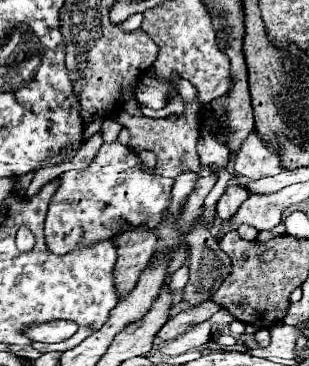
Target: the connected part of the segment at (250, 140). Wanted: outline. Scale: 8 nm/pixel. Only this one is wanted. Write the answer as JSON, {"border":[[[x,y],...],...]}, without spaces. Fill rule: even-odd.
{"border":[[[252,132],[236,154],[234,172],[248,180],[258,180],[264,176],[276,176],[280,172],[280,160],[258,136]]]}

